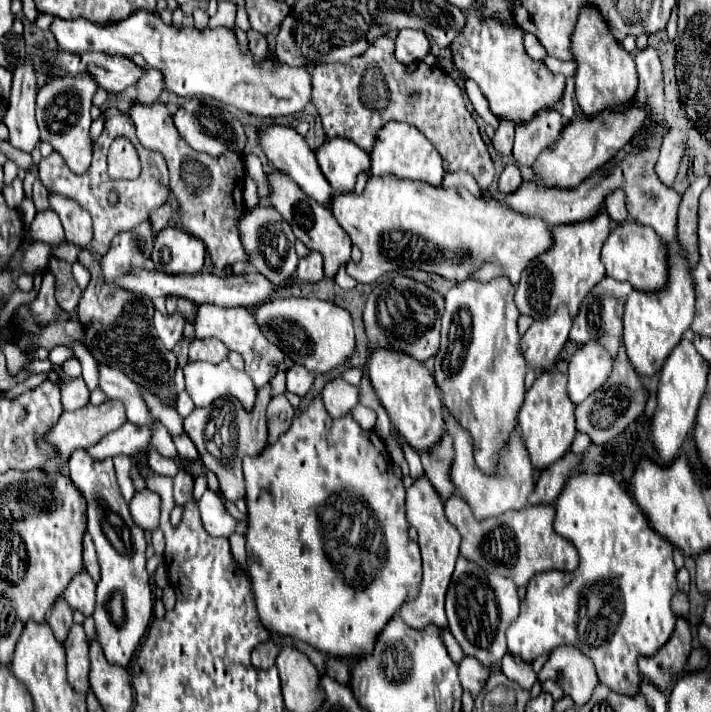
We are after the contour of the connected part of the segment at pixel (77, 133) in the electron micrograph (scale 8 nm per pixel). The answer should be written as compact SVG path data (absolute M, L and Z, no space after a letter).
M76 75L76 77L62 77L46 83L38 91L36 99L36 123L40 127L40 139L48 141L54 151L58 151L66 165L74 173L84 173L92 161L92 139L90 139L90 107L92 95L98 89L90 75Z

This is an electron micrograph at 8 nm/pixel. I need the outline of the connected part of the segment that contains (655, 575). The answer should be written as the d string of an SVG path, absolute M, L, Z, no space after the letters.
M576 473L566 481L556 501L554 531L574 543L580 565L572 573L548 571L530 579L520 613L506 631L508 651L532 663L542 653L552 653L560 645L572 645L592 659L604 685L620 695L636 695L642 683L638 657L654 655L672 637L676 625L672 597L678 591L678 571L672 561L672 545L648 525L640 507L607 473Z

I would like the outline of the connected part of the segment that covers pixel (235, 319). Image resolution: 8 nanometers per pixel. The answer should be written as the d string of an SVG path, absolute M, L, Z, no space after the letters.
M204 303L198 309L194 327L196 327L198 339L214 337L214 339L220 339L230 351L240 353L246 363L246 373L252 377L256 387L266 385L272 379L272 375L278 371L278 363L284 359L284 353L276 345L268 343L268 339L264 339L260 327L256 327L256 319L252 315L252 311L246 307L228 309L228 307L212 307L210 303Z

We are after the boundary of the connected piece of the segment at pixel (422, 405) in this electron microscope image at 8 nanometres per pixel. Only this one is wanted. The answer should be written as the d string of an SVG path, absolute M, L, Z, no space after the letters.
M376 349L370 355L370 381L374 391L386 409L398 435L416 451L428 451L440 443L444 435L444 405L434 383L434 375L424 363L390 349Z

